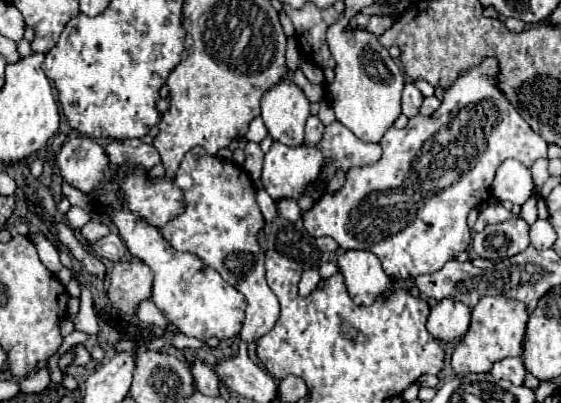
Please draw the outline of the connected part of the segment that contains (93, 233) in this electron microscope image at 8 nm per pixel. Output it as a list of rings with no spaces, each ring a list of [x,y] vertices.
[[[88,221],[88,223],[80,229],[80,233],[84,235],[86,241],[96,243],[98,239],[106,237],[106,235],[110,233],[110,229],[108,229],[108,225],[104,225],[104,223],[100,223],[100,221]]]

